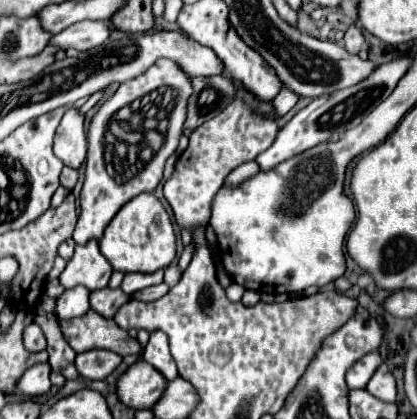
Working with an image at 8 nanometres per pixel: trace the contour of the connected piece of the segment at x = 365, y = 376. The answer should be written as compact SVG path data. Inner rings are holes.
M379 352L367 354L361 360L357 360L357 364L351 366L351 370L347 372L347 386L351 390L361 390L367 386L367 382L371 380L371 374L375 374L375 370L383 364Z

